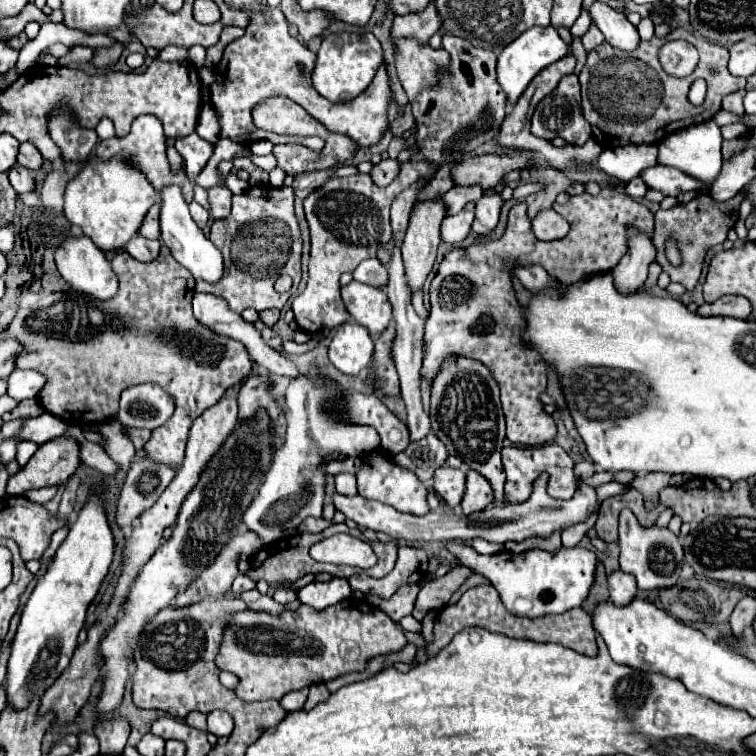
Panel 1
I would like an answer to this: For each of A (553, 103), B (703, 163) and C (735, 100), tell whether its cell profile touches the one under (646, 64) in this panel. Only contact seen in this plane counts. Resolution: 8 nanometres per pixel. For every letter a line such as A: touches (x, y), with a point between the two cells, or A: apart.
A: touches (582, 109)
B: touches (684, 128)
C: touches (729, 94)

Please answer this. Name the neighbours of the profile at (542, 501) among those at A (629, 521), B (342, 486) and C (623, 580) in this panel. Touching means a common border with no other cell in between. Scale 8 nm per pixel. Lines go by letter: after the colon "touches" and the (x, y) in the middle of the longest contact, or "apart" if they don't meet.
A: apart
B: touches (346, 495)
C: apart

